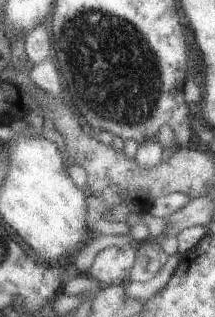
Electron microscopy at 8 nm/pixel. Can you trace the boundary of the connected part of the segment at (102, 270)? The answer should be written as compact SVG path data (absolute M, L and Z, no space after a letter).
M130 243L120 249L107 247L99 251L93 257L93 261L84 275L95 279L102 287L109 286L114 282L126 283L136 248L139 245Z

